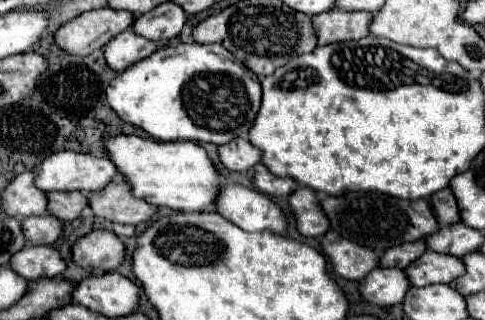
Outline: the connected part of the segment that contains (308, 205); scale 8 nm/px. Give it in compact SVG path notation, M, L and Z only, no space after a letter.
M299 187L289 195L289 205L297 217L297 229L301 231L301 235L323 237L331 227L319 205L319 195L313 189Z

